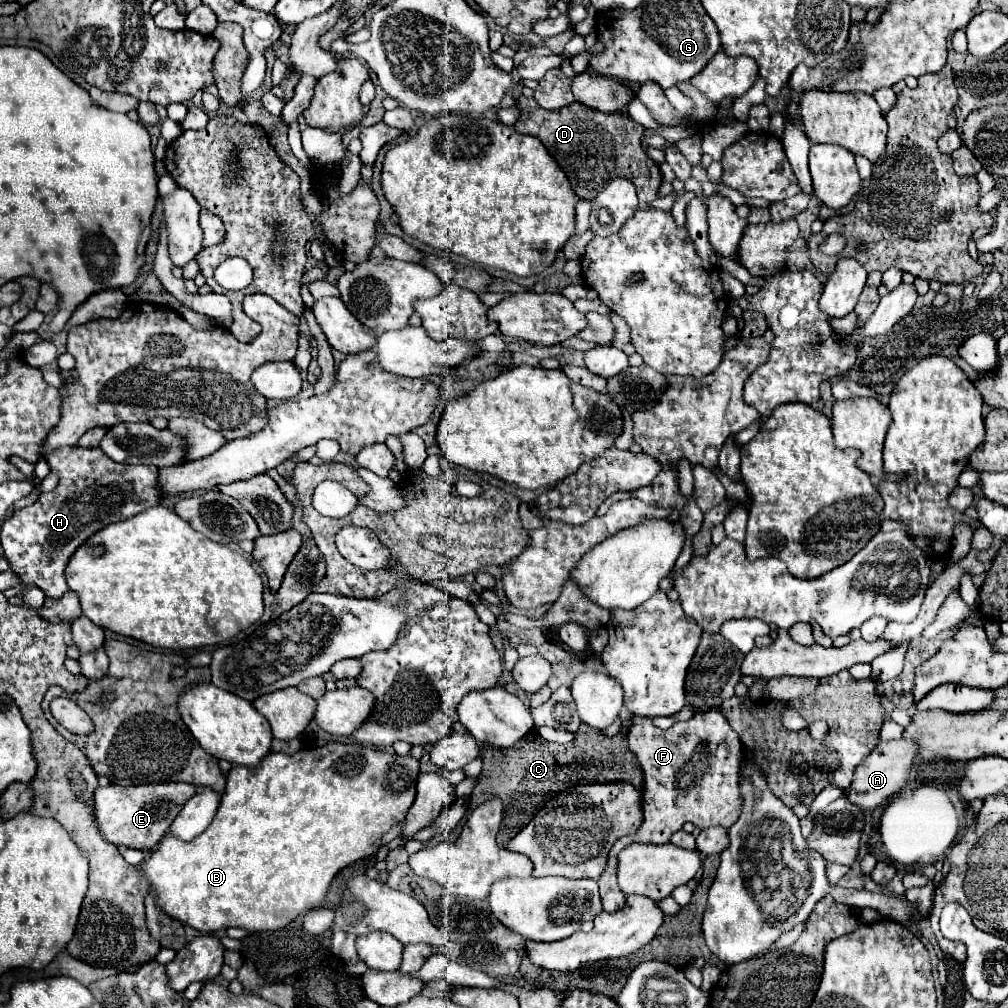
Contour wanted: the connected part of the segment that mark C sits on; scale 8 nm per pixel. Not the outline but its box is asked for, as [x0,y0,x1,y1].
[482,731,642,879]

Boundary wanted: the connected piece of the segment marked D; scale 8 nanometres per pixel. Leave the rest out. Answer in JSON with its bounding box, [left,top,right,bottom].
[514,97,662,203]

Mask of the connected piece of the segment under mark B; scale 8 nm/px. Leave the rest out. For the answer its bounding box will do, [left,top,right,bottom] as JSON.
[140,743,420,933]

